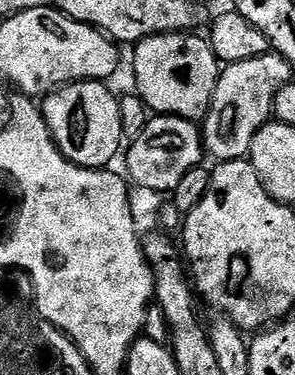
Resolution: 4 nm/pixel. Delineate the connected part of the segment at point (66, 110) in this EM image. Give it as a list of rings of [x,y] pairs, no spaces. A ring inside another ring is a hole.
[[[74,81],[70,85],[62,85],[59,89],[52,90],[42,101],[42,114],[44,122],[48,124],[50,135],[54,143],[62,151],[62,155],[75,165],[81,165],[87,169],[102,169],[111,166],[111,161],[116,156],[121,156],[122,145],[125,140],[122,131],[122,115],[117,94],[108,90],[109,86],[103,81]]]

